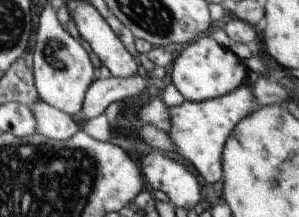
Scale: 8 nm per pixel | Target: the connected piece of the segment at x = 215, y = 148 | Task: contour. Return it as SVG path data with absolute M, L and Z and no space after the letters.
M247 84L229 92L226 96L213 98L212 100L192 102L185 99L178 106L172 106L168 109L170 111L172 126L167 133L175 144L174 151L189 161L207 183L217 183L217 181L221 181L224 178L224 149L229 137L231 137L237 125L239 125L243 119L247 118L249 114L255 113L257 109L260 109L260 107L259 104L256 103L255 92L252 90L252 87Z

